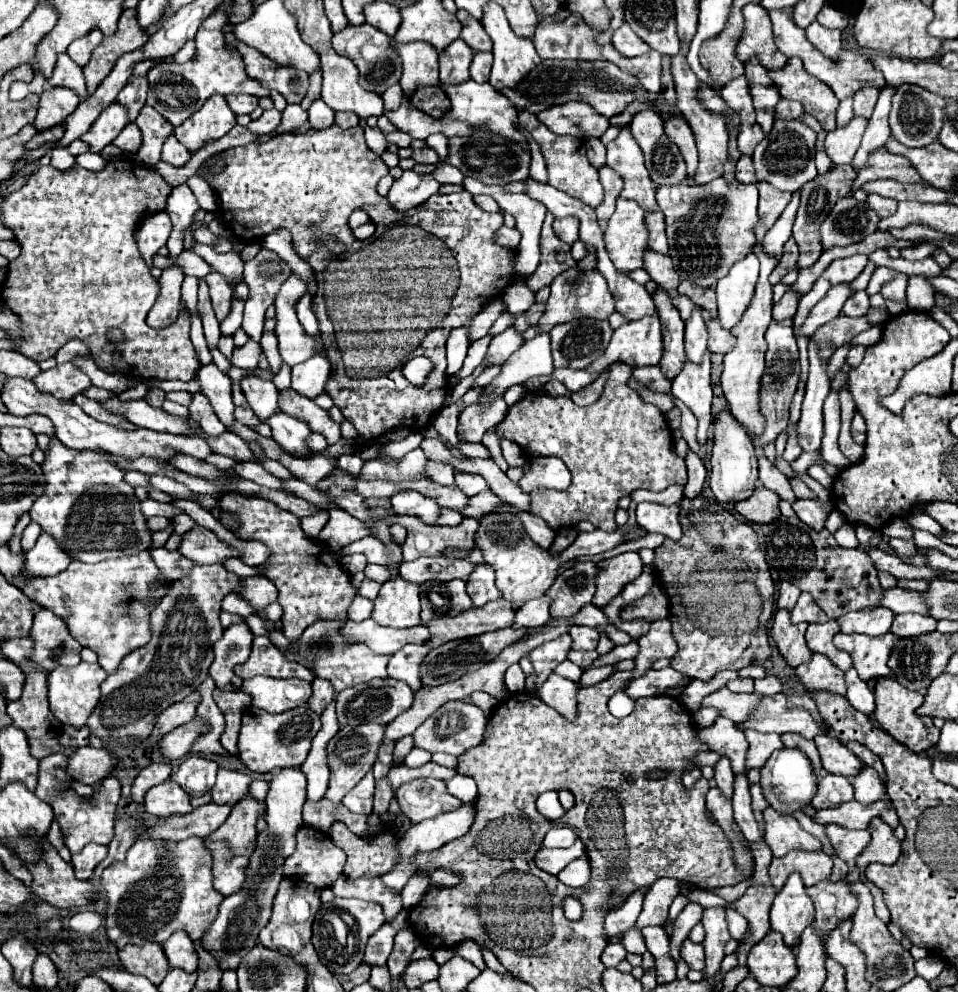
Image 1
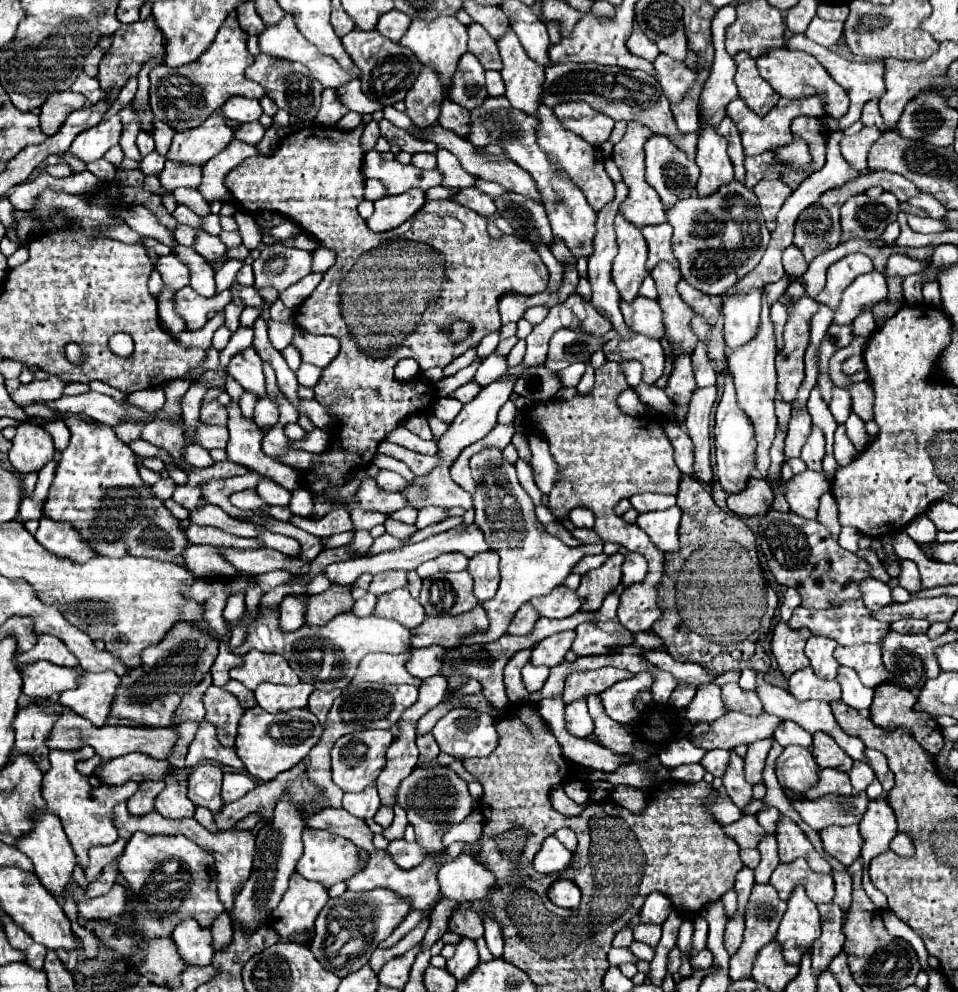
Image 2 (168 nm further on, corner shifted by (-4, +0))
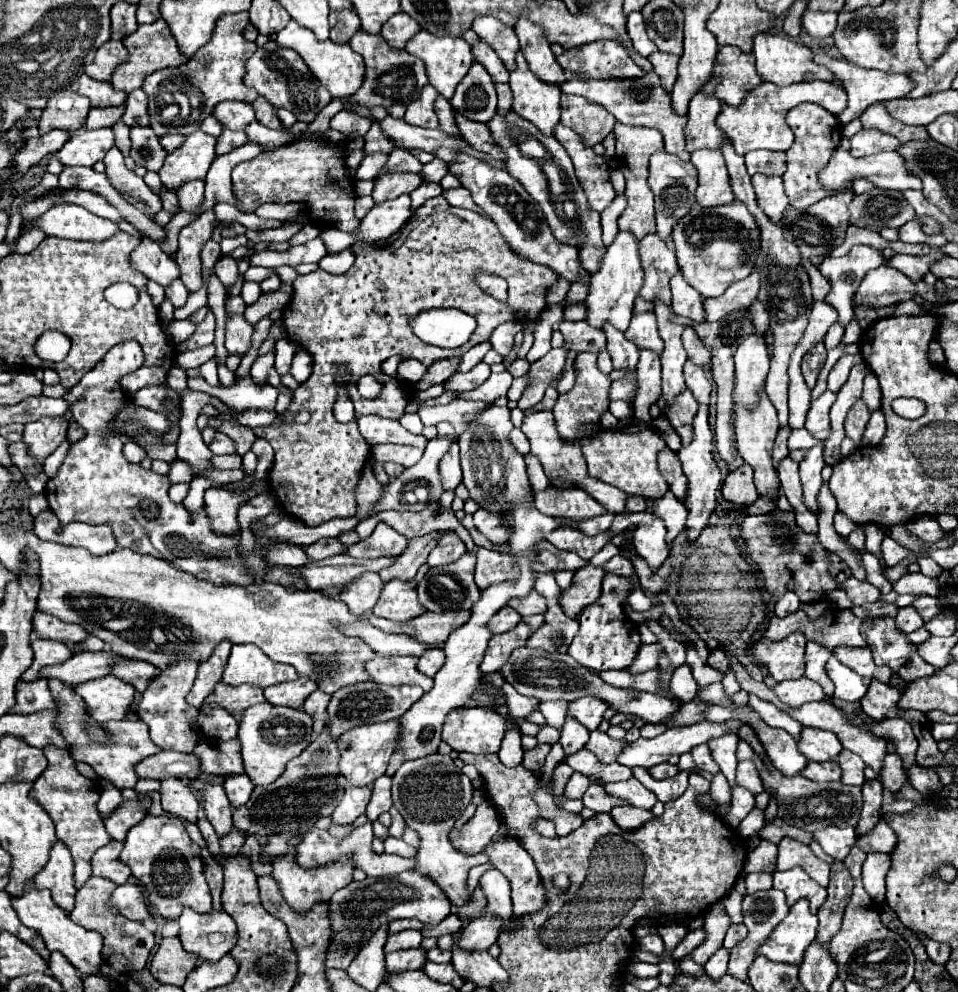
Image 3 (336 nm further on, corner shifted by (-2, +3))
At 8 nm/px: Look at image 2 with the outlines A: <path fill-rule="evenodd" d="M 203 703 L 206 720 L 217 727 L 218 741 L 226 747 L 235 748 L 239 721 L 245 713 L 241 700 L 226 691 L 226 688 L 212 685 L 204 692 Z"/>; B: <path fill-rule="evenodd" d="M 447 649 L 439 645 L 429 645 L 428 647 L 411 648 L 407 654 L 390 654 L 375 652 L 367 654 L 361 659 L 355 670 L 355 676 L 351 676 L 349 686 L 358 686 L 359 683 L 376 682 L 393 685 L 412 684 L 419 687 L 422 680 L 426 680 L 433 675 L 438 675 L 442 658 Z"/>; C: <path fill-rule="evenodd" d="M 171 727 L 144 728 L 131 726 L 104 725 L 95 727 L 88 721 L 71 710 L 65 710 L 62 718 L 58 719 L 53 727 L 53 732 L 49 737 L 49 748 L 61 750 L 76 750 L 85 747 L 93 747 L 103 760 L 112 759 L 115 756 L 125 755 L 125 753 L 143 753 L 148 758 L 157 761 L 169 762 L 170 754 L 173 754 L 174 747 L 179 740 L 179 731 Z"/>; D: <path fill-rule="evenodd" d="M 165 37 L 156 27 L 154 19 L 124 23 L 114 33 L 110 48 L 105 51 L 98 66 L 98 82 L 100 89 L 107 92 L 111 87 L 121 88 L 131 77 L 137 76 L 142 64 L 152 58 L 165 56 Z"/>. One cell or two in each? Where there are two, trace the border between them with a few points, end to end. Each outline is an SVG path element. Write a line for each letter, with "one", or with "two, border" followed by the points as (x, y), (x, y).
A: one
B: two, border (410, 652), (410, 656), (404, 664), (405, 668), (413, 676), (421, 680)
C: one
D: one

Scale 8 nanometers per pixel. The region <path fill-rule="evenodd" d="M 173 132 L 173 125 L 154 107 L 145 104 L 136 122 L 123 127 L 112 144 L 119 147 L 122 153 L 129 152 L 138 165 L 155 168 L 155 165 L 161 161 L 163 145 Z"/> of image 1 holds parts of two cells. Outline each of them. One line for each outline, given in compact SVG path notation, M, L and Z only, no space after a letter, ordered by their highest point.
M147 104L140 110L135 124L142 132L143 143L132 158L144 168L155 168L155 165L161 161L163 145L168 137L172 136L174 127L154 107Z
M128 123L118 134L118 137L112 141L112 144L115 147L119 147L122 153L129 152L131 155L138 153L142 143L142 132L135 123Z

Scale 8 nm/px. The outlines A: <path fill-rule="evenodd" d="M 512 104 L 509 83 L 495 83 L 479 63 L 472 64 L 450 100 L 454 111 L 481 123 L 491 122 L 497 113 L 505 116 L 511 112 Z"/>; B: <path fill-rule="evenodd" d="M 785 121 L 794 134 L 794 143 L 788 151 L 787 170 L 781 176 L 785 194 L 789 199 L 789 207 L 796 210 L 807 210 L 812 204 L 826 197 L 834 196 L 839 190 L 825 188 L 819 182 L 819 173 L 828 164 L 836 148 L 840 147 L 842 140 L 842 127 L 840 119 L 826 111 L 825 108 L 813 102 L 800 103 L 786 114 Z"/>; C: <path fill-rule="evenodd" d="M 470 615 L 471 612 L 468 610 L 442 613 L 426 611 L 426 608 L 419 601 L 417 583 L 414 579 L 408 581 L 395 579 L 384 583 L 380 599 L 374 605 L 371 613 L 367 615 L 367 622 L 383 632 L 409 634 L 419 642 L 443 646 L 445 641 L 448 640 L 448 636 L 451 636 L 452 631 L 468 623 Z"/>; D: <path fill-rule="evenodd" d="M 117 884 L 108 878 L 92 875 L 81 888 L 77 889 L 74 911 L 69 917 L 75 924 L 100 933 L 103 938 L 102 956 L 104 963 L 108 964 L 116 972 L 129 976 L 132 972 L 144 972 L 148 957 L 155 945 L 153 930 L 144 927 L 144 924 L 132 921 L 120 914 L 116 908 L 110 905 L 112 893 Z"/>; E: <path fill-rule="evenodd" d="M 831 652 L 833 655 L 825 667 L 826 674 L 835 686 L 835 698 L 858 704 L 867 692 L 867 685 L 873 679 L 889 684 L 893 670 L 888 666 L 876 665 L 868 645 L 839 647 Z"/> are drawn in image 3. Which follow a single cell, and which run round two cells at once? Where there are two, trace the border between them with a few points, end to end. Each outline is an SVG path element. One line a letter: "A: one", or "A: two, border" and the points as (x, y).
A: two, border (495, 83), (496, 98), (497, 112)
B: one
C: two, border (427, 611), (405, 621), (387, 619), (371, 613)
D: one
E: two, border (833, 654), (852, 669), (866, 685)

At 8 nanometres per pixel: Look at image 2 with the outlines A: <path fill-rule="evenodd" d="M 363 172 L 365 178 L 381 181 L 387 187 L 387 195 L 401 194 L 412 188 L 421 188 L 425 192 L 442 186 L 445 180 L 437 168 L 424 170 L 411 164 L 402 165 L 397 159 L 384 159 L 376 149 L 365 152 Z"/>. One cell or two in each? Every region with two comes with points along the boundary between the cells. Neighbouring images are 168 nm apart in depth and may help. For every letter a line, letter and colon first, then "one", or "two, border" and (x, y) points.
A: one

